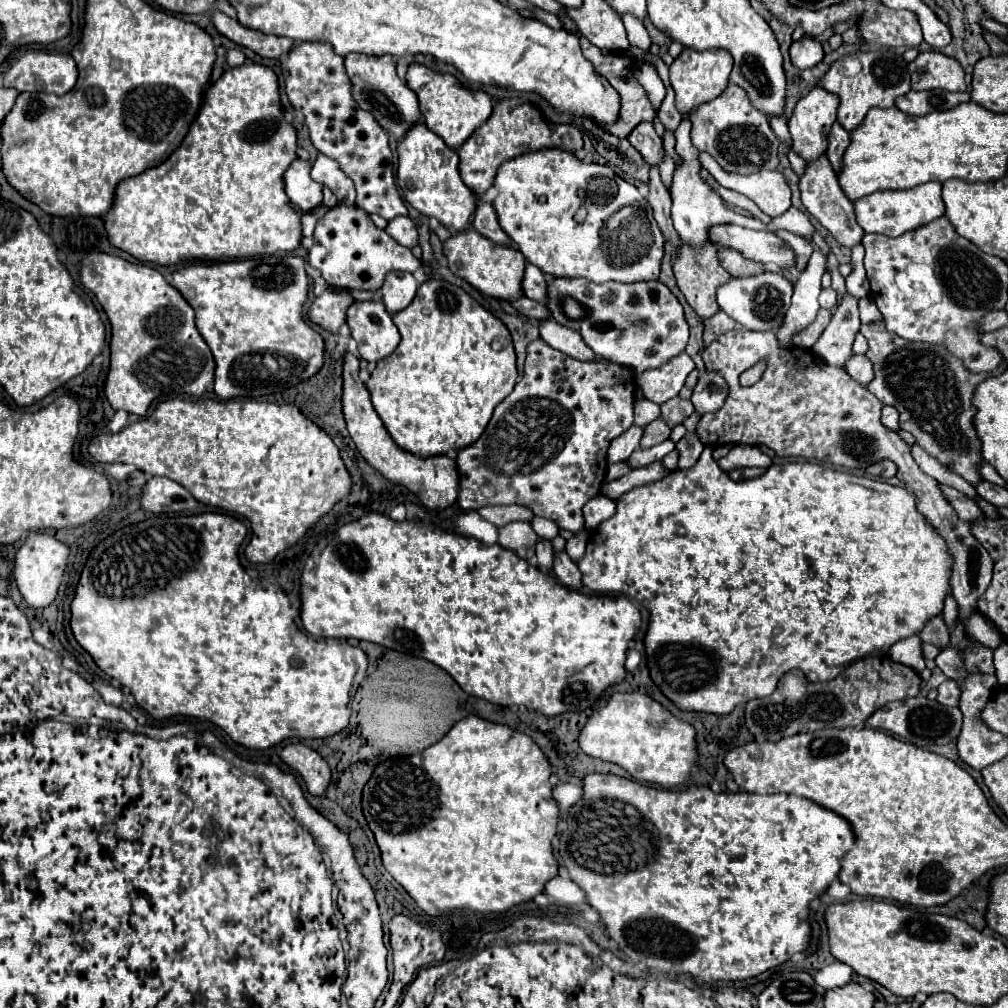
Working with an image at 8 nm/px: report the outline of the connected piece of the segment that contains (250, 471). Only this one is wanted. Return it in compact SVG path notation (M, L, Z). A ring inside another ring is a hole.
M170 399L170 401L164 401L156 407L156 411L152 415L148 415L146 419L142 421L136 421L136 423L130 423L126 429L122 429L120 433L114 433L114 435L98 435L90 441L90 447L88 447L90 455L96 459L96 461L102 461L102 463L132 463L136 465L140 471L144 471L148 477L154 477L154 475L162 475L162 477L168 477L172 481L180 481L180 485L184 485L200 503L204 505L214 505L214 507L220 507L220 509L226 509L226 511L232 511L232 513L240 513L244 515L250 523L252 523L252 539L248 543L248 547L244 549L246 553L246 559L252 561L252 563L270 563L278 553L290 549L290 545L296 545L298 539L302 539L338 501L342 501L344 497L350 495L350 489L352 489L352 477L340 457L340 451L338 447L334 445L334 441L330 439L330 435L320 429L314 421L310 421L306 415L300 413L300 409L296 405L292 404L276 404L276 403L258 403L258 401L238 401L238 399L232 399L232 401L212 401L212 399Z

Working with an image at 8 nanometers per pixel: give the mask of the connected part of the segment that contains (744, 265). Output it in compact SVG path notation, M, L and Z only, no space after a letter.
M714 243L716 251L718 251L718 261L720 265L732 275L732 277L754 277L758 273L766 273L766 265L764 263L758 263L758 261L752 261L752 259L746 259L740 251L732 249L732 247L726 247L726 245L720 245L720 243Z

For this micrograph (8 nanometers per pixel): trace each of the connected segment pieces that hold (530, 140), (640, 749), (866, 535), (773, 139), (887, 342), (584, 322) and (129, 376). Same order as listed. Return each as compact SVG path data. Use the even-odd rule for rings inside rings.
M502 99L494 105L490 121L476 129L476 133L472 133L472 137L460 147L460 175L476 195L484 195L494 185L496 171L502 163L546 147L560 147L574 153L582 149L582 131L572 125L546 123L540 111L530 103L522 103L520 99Z
M614 693L606 707L584 725L580 747L590 757L624 767L638 781L642 779L666 789L688 783L690 771L698 765L696 729L644 693Z
M704 447L698 463L692 469L672 471L662 481L624 493L618 499L616 515L590 533L586 553L578 561L582 581L588 589L598 593L628 595L650 611L650 627L644 639L646 661L650 667L650 677L662 689L662 693L684 711L706 711L716 715L726 715L740 703L772 695L776 681L792 669L804 671L812 683L828 681L836 677L840 667L870 655L886 655L896 641L918 635L932 617L942 613L944 599L952 593L952 565L954 559L948 553L948 543L918 511L914 493L904 487L834 471L816 463L772 465L758 479L734 483L712 459L712 447Z
M734 83L716 97L692 111L692 143L700 151L708 151L724 171L750 175L762 169L778 169L778 137L774 135L768 117L752 107L746 91Z
M884 321L862 325L860 333L868 339L866 357L874 361L874 381L868 385L868 391L876 395L882 403L894 405L900 411L900 429L906 429L914 435L916 443L938 459L952 473L966 479L972 487L982 481L980 465L982 441L974 429L976 407L972 395L976 385L998 375L998 369L992 373L970 373L964 369L962 361L948 353L948 349L938 345L910 343L884 329Z
M554 279L548 283L548 309L554 321L576 329L586 345L608 361L620 363L642 375L646 369L656 369L684 353L690 337L690 327L684 317L680 301L662 281L638 281L638 283L592 283L584 279ZM566 297L576 299L588 313L576 321L566 317L562 301Z
M90 253L82 259L80 281L84 287L96 293L112 325L112 359L104 393L116 411L124 409L128 413L144 417L156 399L168 399L176 395L202 397L206 393L206 389L214 383L214 357L204 343L204 337L196 329L194 309L188 305L182 293L164 279L160 271L142 263L130 263L118 255Z

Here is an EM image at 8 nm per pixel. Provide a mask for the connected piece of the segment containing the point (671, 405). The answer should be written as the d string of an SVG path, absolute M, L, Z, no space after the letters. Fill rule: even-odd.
M674 397L674 399L670 399L670 401L666 401L666 403L662 403L662 419L664 419L664 423L670 427L670 429L674 429L676 425L680 425L680 423L684 423L684 419L688 419L692 413L694 413L694 407L692 407L692 403L690 401L684 401L684 399L680 399L680 397Z

